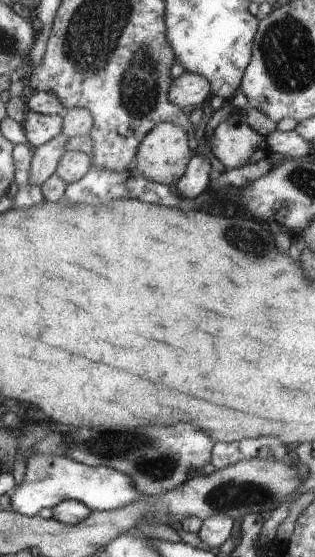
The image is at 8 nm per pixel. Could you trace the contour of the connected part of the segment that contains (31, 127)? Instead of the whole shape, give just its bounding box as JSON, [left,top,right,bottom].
[22,110,64,147]

